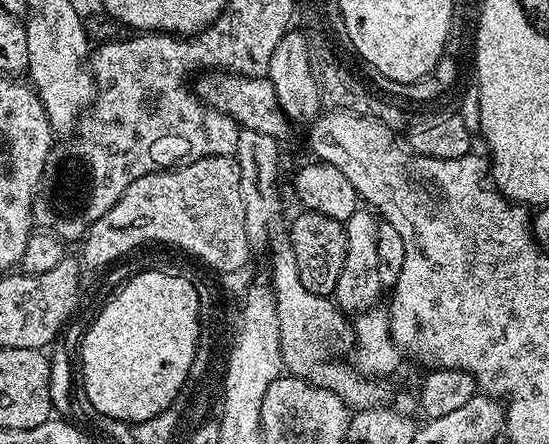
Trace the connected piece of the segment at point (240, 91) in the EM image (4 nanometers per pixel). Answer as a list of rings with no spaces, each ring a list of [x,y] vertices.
[[[207,70],[194,81],[193,91],[208,108],[215,108],[218,112],[232,116],[240,129],[248,128],[261,134],[283,138],[293,128],[292,121],[288,120],[283,107],[277,102],[277,94],[270,80],[262,76],[234,76],[231,72]]]

